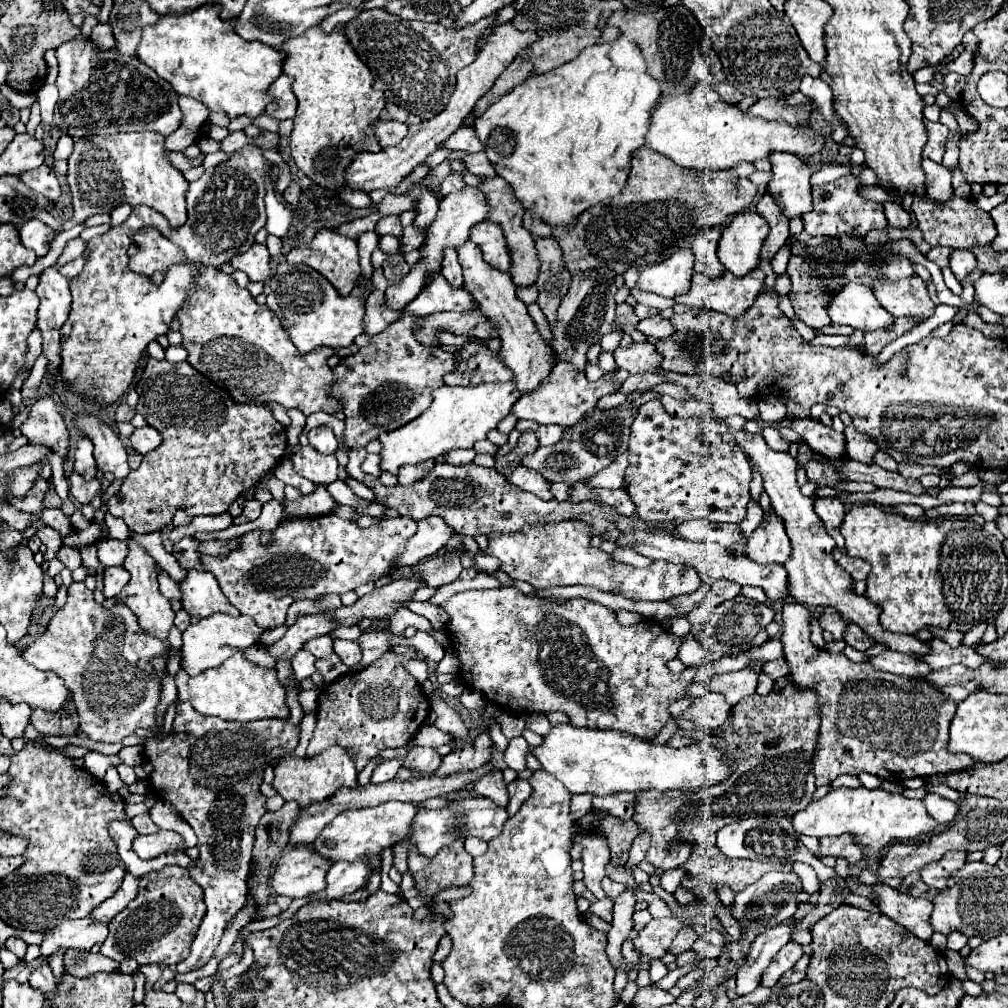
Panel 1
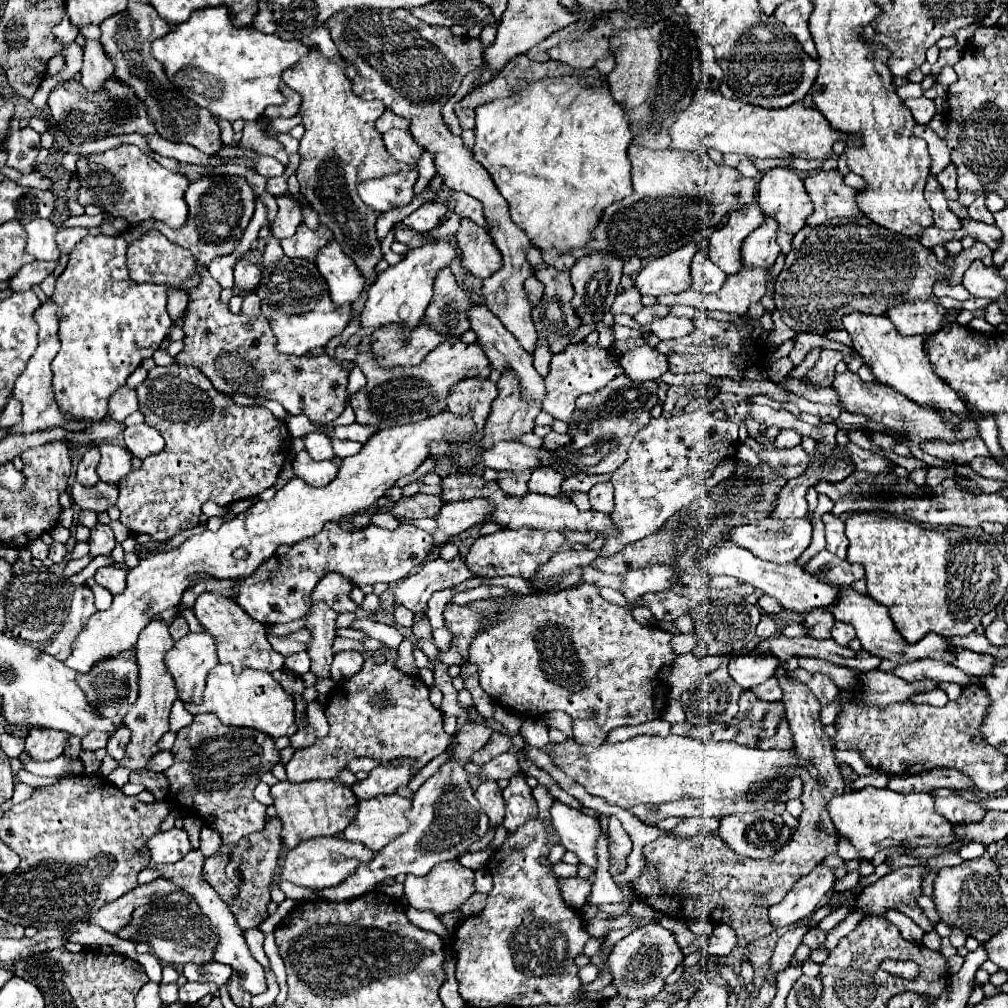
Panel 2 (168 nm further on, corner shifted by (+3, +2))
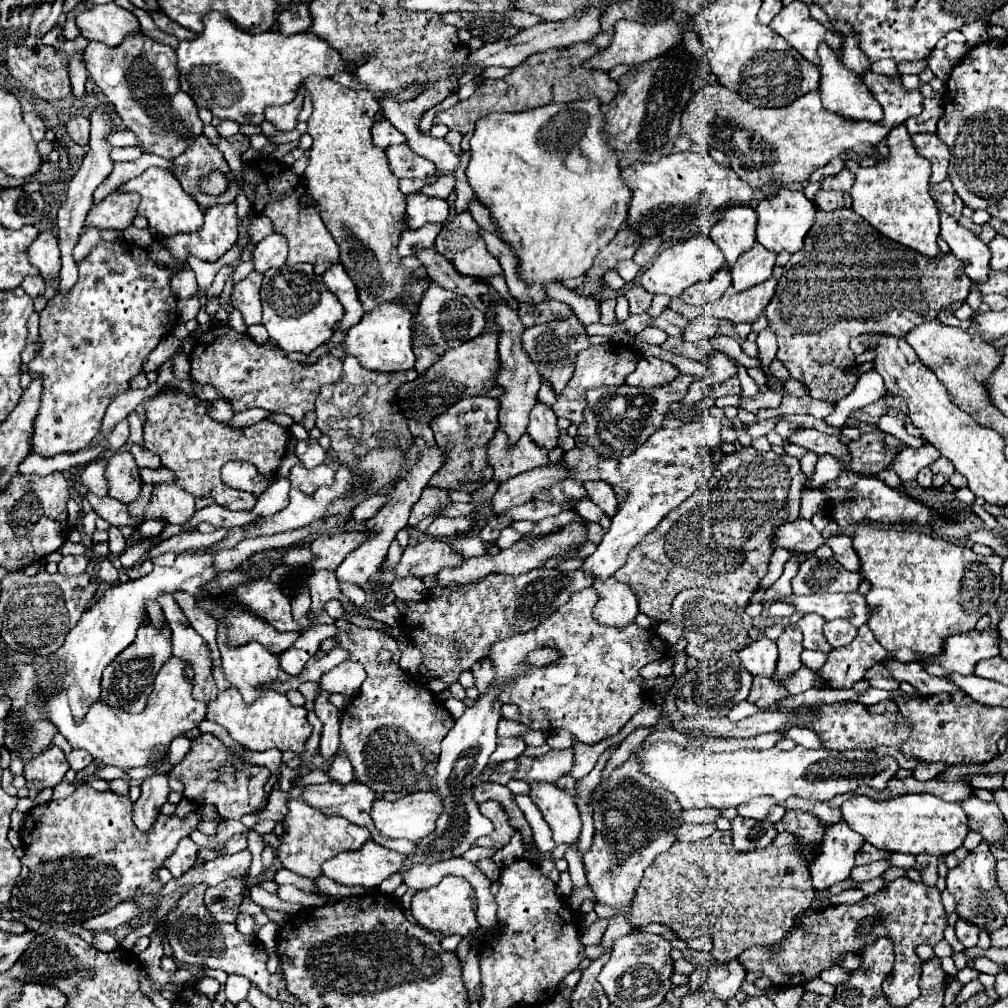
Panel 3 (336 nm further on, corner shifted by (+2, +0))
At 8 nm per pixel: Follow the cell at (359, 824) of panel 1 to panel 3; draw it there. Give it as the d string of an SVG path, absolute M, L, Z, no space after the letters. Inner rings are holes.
M434 792L406 794L396 802L376 800L372 820L382 836L420 840L434 832L438 814L442 814L442 798Z

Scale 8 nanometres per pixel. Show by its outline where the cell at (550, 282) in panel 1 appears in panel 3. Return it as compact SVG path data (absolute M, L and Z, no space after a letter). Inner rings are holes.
M570 316L568 320L548 322L542 326L532 326L532 328L526 328L522 334L522 348L526 350L526 354L530 356L530 360L538 368L542 380L552 384L554 394L560 394L566 388L566 384L574 372L576 354L588 346L590 346L588 334L576 316Z

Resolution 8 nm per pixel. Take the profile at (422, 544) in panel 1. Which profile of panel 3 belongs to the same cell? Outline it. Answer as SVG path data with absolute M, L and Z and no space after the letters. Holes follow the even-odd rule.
M558 464L518 474L508 482L502 482L502 486L498 486L498 492L492 500L492 508L488 510L488 514L502 514L514 506L530 502L534 494L538 494L538 490L546 490L558 482L564 482L566 478L570 478L570 472Z

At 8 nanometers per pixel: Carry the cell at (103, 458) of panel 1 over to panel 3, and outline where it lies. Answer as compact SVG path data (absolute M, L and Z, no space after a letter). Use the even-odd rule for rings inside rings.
M118 450L110 456L106 478L110 482L110 498L120 500L122 504L130 504L138 500L142 480L138 476L138 466L128 450Z

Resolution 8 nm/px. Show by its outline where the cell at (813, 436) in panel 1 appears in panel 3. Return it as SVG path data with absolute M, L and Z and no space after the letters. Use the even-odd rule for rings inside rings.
M924 444L922 448L914 450L914 448L906 448L904 452L898 454L898 460L894 460L890 464L890 470L894 470L904 484L910 484L916 480L916 474L930 466L932 462L936 462L942 454L938 454L938 450L934 450L934 446Z

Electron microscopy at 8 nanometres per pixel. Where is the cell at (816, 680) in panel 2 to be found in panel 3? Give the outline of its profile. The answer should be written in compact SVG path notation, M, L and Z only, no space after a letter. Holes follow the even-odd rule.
M868 626L858 628L858 636L842 648L834 648L822 670L818 672L828 688L842 690L852 688L858 680L864 678L864 672L870 670L874 664L886 658L888 650L874 638Z

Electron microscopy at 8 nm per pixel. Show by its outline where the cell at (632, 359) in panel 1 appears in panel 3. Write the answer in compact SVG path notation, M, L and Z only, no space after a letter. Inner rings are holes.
M642 358L636 370L626 378L628 386L664 386L678 376L678 368L660 358Z

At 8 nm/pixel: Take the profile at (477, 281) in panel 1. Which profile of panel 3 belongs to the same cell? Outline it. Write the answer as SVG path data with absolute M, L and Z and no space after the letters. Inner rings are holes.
M496 432L488 446L488 462L494 468L492 480L498 484L506 482L512 476L530 472L538 466L550 466L546 450L538 448L528 434L520 438L520 442L512 448L508 446L508 438L502 432Z

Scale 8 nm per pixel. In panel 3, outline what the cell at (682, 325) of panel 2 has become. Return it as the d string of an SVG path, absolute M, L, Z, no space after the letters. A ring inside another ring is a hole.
M700 314L696 320L692 320L692 322L688 324L688 328L684 330L682 338L684 338L686 342L710 340L712 336L718 336L718 334L720 334L718 326L720 326L720 320L708 316L708 314Z

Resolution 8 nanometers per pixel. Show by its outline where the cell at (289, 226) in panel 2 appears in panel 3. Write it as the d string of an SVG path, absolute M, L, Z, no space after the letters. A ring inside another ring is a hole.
M270 234L256 246L252 254L254 254L254 272L258 274L264 274L270 268L282 266L288 256L286 238L282 238L280 234Z

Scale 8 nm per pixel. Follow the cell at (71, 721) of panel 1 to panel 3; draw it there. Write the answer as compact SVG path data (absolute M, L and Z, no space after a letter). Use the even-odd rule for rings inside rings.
M50 746L42 754L36 754L30 762L24 764L24 778L28 784L40 782L40 790L54 788L60 784L68 772L68 762L64 752L56 746Z

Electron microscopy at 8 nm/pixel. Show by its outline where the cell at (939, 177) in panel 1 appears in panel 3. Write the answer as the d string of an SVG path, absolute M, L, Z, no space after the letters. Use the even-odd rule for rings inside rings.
M940 212L940 236L950 246L950 252L964 262L966 276L972 282L986 282L990 274L990 250L988 246L974 236L970 230L962 228L952 216Z

